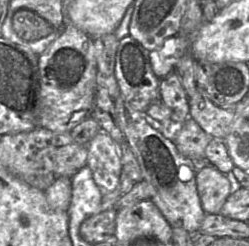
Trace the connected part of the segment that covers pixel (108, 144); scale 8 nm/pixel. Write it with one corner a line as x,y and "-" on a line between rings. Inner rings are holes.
100,130
87,144
87,149
86,165
102,195
115,191
119,187
122,172
118,144
107,132

